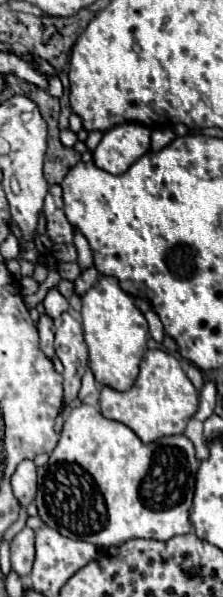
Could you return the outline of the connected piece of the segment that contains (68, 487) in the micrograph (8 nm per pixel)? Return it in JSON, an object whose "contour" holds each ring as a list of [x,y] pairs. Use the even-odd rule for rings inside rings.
{"contour":[[[81,405],[65,415],[63,431],[49,463],[37,469],[39,491],[35,503],[43,523],[69,539],[81,539],[105,549],[117,547],[129,539],[167,541],[193,531],[189,511],[193,505],[197,469],[199,459],[195,457],[195,447],[185,435],[143,443],[127,425],[105,419],[97,407]]]}

